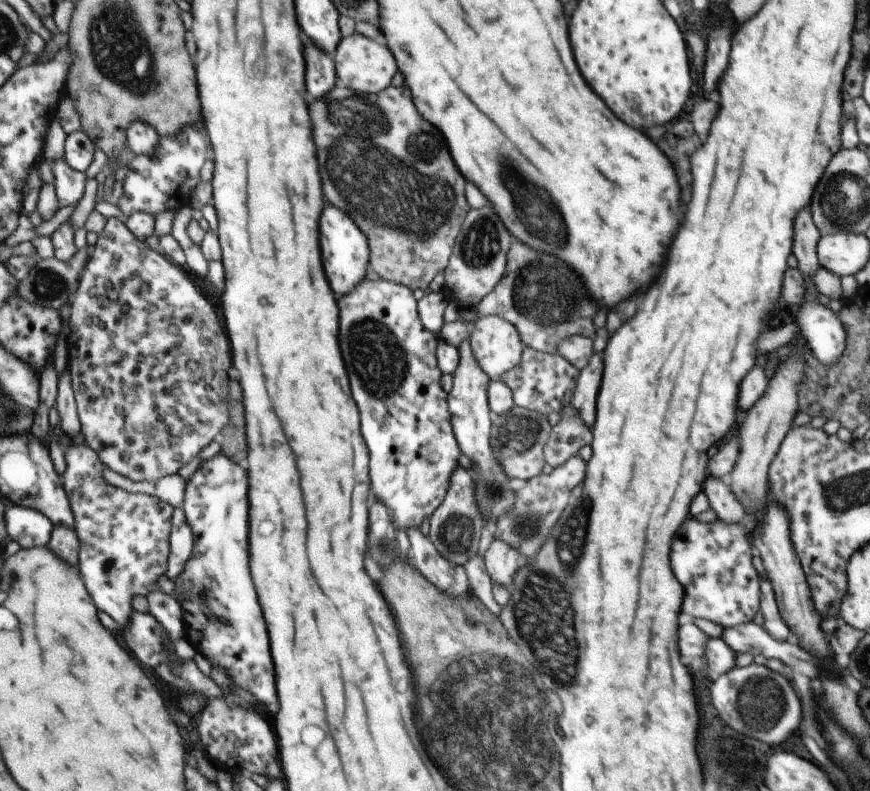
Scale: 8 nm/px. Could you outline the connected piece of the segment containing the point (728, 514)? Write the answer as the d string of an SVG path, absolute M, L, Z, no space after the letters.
M708 478L704 492L706 492L710 506L720 522L740 524L747 521L742 504L736 500L736 496L730 490L726 480Z

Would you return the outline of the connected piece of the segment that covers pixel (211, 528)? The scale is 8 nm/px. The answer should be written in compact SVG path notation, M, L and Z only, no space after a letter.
M221 452L203 461L201 467L187 481L182 510L186 522L194 532L192 556L184 570L175 578L176 596L183 608L185 639L193 648L210 661L211 668L222 668L234 680L236 686L248 690L262 704L276 702L276 676L268 646L266 622L258 604L252 572L248 570L248 478L246 472L236 466L236 461Z

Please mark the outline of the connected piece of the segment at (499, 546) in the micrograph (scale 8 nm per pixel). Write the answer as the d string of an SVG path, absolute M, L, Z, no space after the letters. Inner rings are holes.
M494 539L484 554L484 564L493 584L500 584L510 590L514 584L514 576L521 562L520 552L510 548L510 544Z

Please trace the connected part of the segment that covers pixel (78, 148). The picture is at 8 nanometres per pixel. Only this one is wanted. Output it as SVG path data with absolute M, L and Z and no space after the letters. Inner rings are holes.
M78 129L67 136L63 158L75 171L86 172L94 160L94 152L94 142L84 131Z

